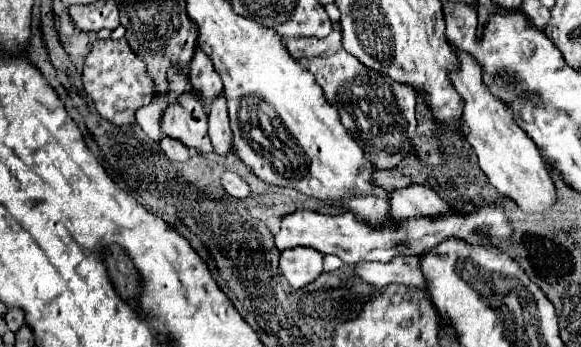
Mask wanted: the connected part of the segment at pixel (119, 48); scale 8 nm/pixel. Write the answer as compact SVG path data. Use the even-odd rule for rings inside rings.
M124 38L96 40L84 60L84 90L94 100L98 114L114 126L132 126L136 110L146 106L154 94L154 82L146 74L146 62L138 58Z

